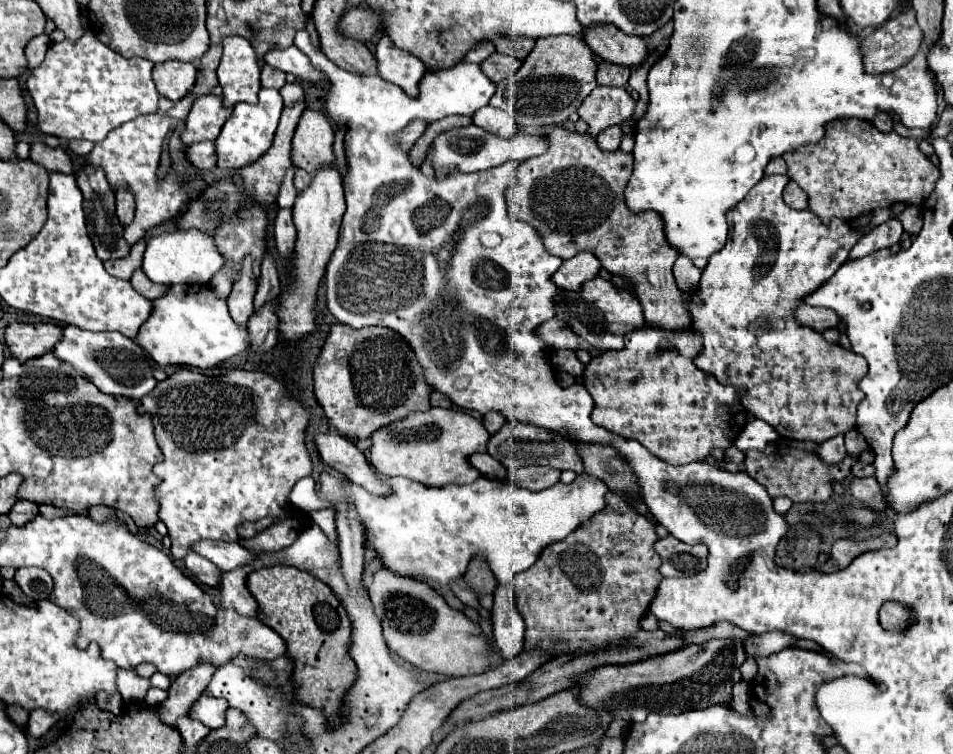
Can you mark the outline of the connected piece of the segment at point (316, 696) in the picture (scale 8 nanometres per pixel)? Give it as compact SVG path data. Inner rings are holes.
M285 565L255 569L247 577L247 587L259 603L259 621L287 641L287 655L295 665L293 681L299 685L297 699L323 709L335 723L339 723L343 693L355 681L355 663L347 653L351 623L339 599L311 573Z

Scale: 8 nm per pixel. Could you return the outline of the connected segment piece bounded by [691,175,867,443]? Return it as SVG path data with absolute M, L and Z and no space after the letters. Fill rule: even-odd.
M765 175L765 179L761 179L737 207L727 211L729 241L721 251L709 257L697 295L703 305L695 305L691 311L693 327L701 331L703 341L703 351L695 357L695 365L701 371L713 373L723 385L747 387L747 393L741 397L745 409L757 419L773 425L783 439L823 443L855 427L857 405L865 397L857 387L857 381L867 371L865 359L841 345L825 341L821 333L815 333L809 327L785 325L777 333L769 333L753 329L753 325L761 315L781 315L783 321L793 321L793 309L799 305L799 299L815 291L845 263L851 247L861 235L851 231L841 219L831 219L827 227L811 211L787 207L781 197L787 183L787 175Z

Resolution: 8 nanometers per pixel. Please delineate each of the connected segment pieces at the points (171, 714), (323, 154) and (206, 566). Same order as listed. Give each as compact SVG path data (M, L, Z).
M199 663L197 667L185 671L185 675L177 675L169 687L169 697L161 703L161 719L175 727L177 717L191 711L191 705L197 701L197 697L205 691L209 685L209 679L213 677L215 667L211 663Z
M305 109L293 141L291 141L291 161L295 167L305 169L307 173L313 175L321 163L333 163L335 165L335 155L333 155L333 127L325 113L317 109Z
M189 553L185 557L185 569L189 573L195 575L195 579L203 585L209 585L209 587L217 587L219 585L219 579L221 579L221 571L207 559L203 559L201 555L197 553Z

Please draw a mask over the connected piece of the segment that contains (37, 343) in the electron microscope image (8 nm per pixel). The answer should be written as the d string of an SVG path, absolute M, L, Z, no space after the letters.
M11 323L5 331L5 343L7 343L11 355L17 357L21 363L25 363L27 359L35 359L35 357L49 353L57 345L57 339L61 339L61 331L63 331L63 327L57 323L35 323L35 325Z

